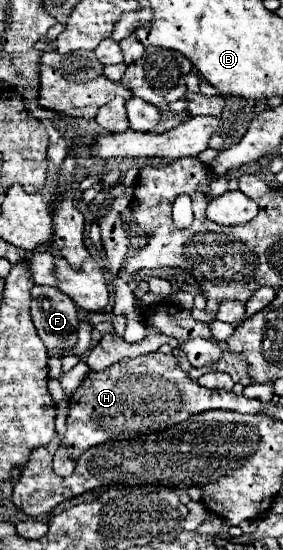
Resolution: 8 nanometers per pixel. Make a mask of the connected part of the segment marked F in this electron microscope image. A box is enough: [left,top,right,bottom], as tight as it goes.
[30,286,78,358]

